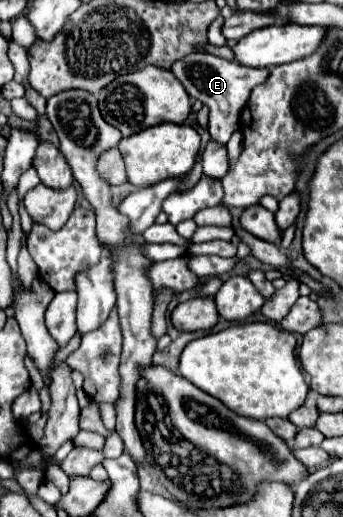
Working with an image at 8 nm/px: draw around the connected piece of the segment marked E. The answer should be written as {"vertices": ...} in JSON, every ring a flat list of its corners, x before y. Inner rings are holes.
{"vertices":[[193,52,179,58,173,62,171,72,185,86,193,100,201,100,205,106,209,106,209,134,211,140,221,146,225,146,229,138,239,130,239,114,249,98,249,92,263,78,267,78,267,70,247,70,231,60,207,52]]}

